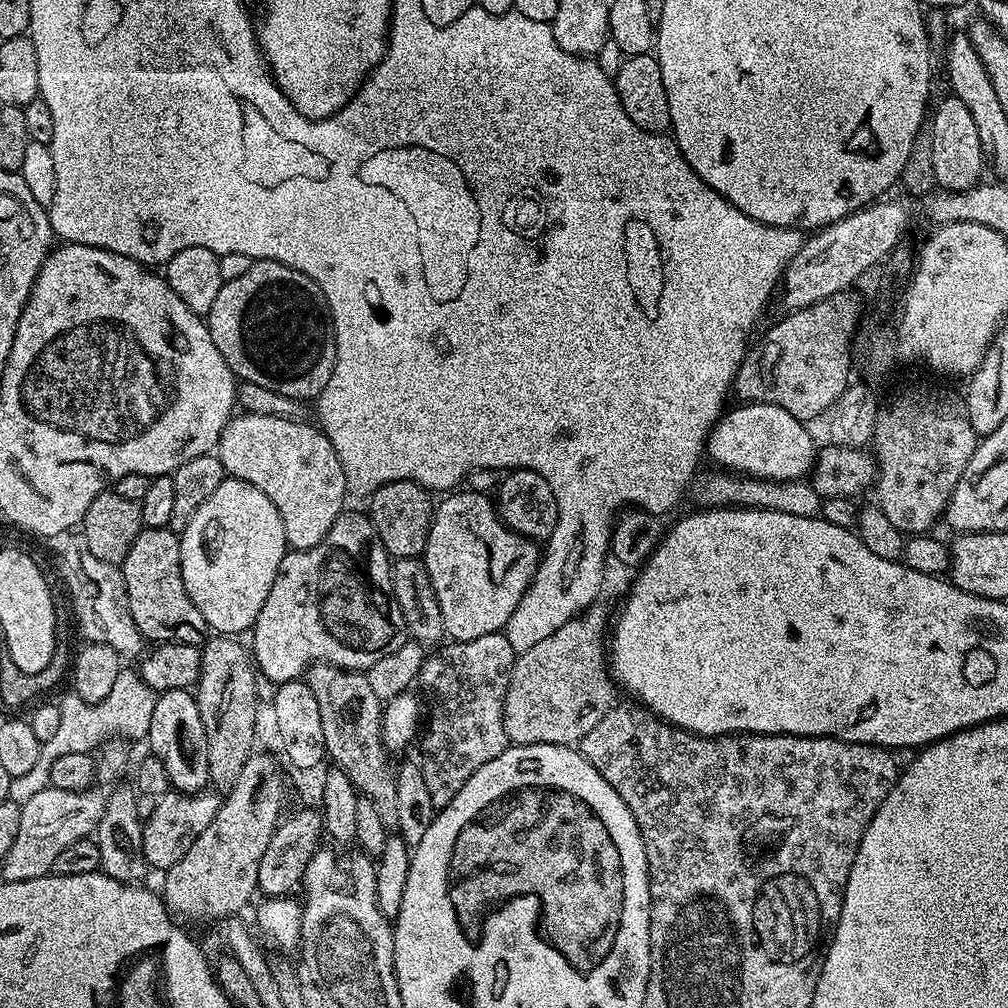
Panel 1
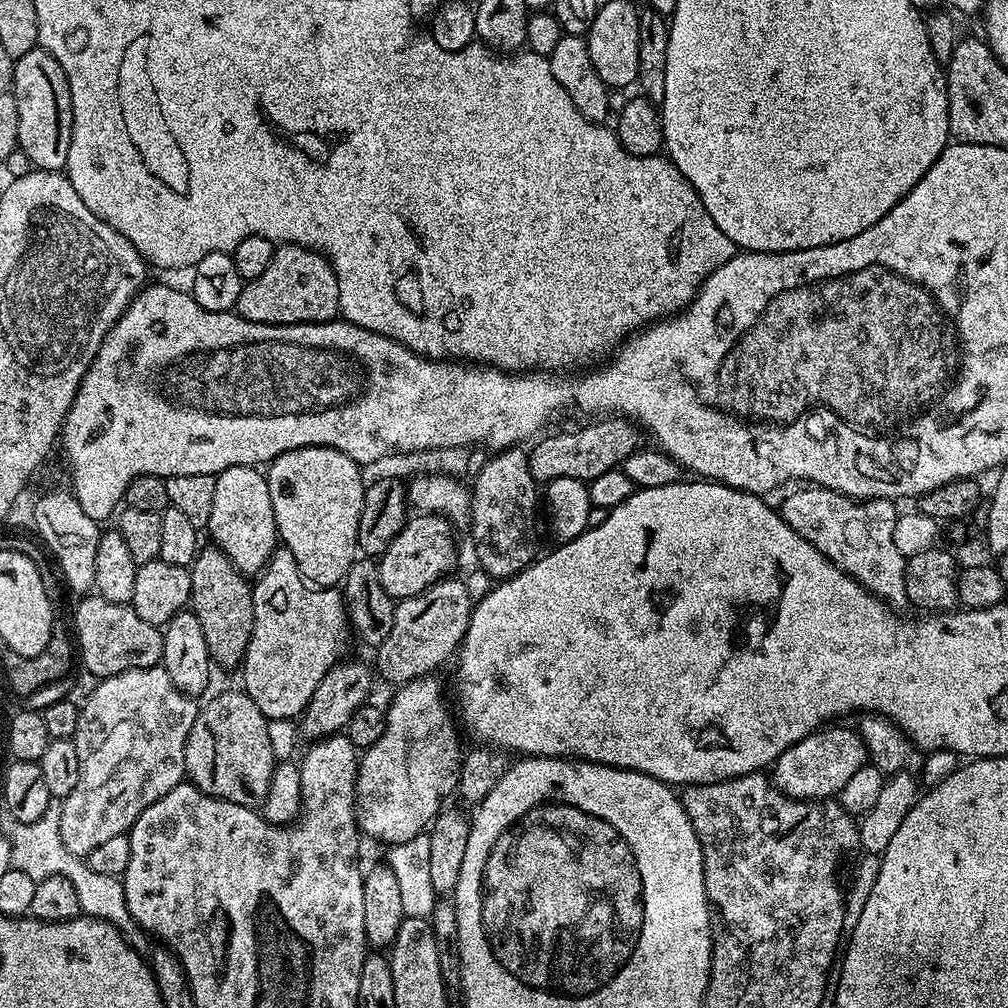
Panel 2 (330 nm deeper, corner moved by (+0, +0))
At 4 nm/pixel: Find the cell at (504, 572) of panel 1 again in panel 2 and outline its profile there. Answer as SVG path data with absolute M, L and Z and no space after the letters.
M416 514L409 518L394 542L378 557L382 590L399 602L445 579L456 564L456 540L452 532L453 525L443 516Z

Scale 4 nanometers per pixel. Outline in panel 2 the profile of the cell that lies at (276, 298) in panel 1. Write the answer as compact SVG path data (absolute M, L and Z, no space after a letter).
M301 244L279 245L270 266L245 283L234 309L237 316L259 324L317 324L337 319L339 310L338 278L332 263Z

